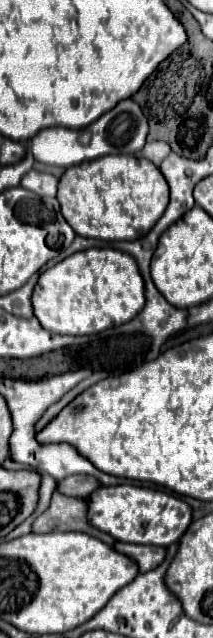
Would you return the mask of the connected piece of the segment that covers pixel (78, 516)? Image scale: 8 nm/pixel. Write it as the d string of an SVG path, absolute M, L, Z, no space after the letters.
M61 491L53 493L51 507L39 515L39 519L33 523L33 533L49 533L49 531L81 531L87 535L93 535L105 543L115 543L117 539L105 535L103 531L95 529L87 519L89 503L81 497L69 497Z

